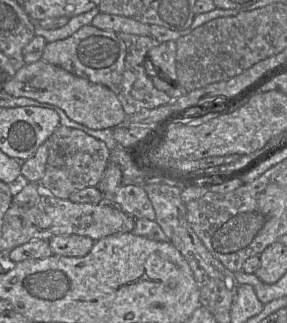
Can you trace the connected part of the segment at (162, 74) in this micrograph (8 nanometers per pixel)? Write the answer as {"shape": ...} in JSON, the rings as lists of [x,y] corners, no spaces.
{"shape":[[[167,41],[160,43],[147,53],[146,61],[151,60],[154,66],[154,69],[149,72],[149,78],[160,91],[168,92],[171,88],[179,86],[176,73],[176,51],[176,41]]]}

